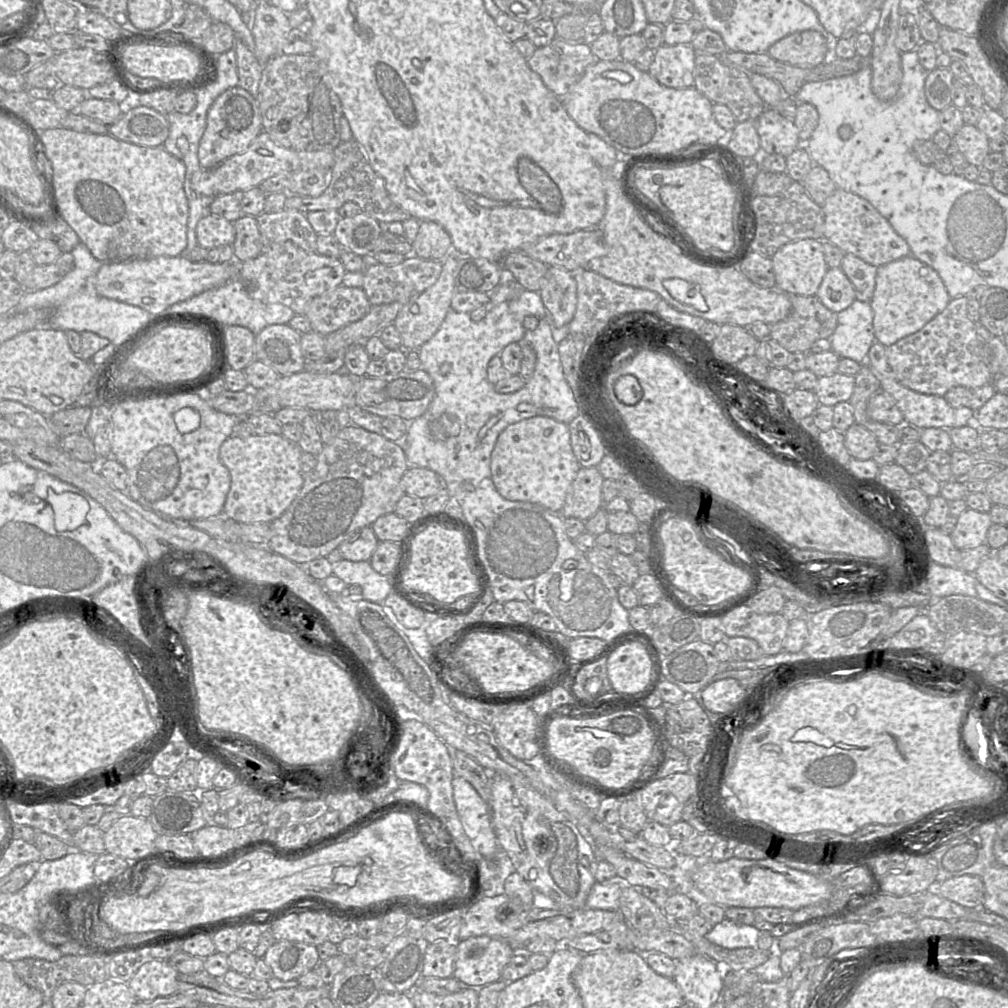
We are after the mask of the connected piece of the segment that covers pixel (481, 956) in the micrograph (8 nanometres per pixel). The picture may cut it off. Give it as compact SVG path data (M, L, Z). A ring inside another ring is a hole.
M487 935L457 940L453 977L463 986L480 989L501 979L502 971L514 953L515 950L508 941Z

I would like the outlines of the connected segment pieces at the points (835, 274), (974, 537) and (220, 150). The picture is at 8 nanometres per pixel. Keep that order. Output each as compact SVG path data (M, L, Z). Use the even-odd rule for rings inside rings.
M840 267L828 268L816 297L835 313L846 309L856 300L854 287Z
M968 508L957 517L956 526L950 537L959 550L974 548L986 543L991 525L989 512Z
M240 86L220 94L207 112L207 125L198 147L202 169L212 169L226 159L247 150L262 132L262 118L257 100Z

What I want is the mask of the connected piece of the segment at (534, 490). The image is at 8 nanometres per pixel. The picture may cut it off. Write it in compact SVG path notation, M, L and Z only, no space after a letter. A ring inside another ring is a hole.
M534 416L507 426L498 436L498 439L496 441L495 447L491 455L492 481L497 491L500 493L500 495L503 498L509 501L523 501L523 502L531 502L531 503L539 504L556 513L560 513L564 505L568 488L572 483L572 481L574 480L580 467L581 466L579 465L571 447L570 432L569 432L568 424L564 424L562 422L559 422L557 420L554 420L552 418L545 417L545 416Z

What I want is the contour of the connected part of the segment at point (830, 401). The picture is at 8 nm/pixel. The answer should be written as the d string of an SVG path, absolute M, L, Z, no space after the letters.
M839 372L818 377L813 390L820 405L835 406L842 401L849 401L855 386L855 376Z

